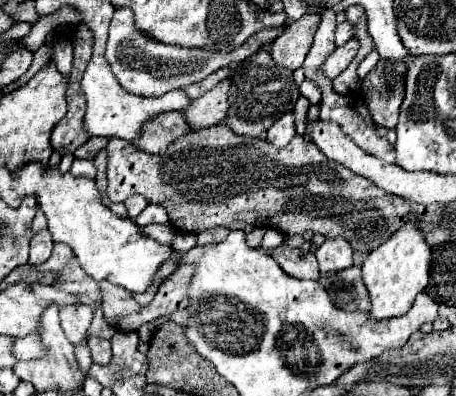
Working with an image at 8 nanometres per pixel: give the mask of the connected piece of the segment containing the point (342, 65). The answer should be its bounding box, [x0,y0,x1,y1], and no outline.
[319,38,359,78]

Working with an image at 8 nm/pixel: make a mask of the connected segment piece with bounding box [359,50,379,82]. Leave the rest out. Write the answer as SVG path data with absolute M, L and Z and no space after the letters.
M375 50L375 52L367 54L367 58L359 64L359 78L361 78L361 82L363 82L363 78L367 76L367 72L377 64L377 60L379 60L379 54L377 54L377 50Z

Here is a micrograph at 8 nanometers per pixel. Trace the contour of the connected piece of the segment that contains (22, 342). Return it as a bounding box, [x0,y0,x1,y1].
[13,334,41,360]

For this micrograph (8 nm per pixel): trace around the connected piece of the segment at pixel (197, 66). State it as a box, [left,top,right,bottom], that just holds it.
[105,10,283,96]

